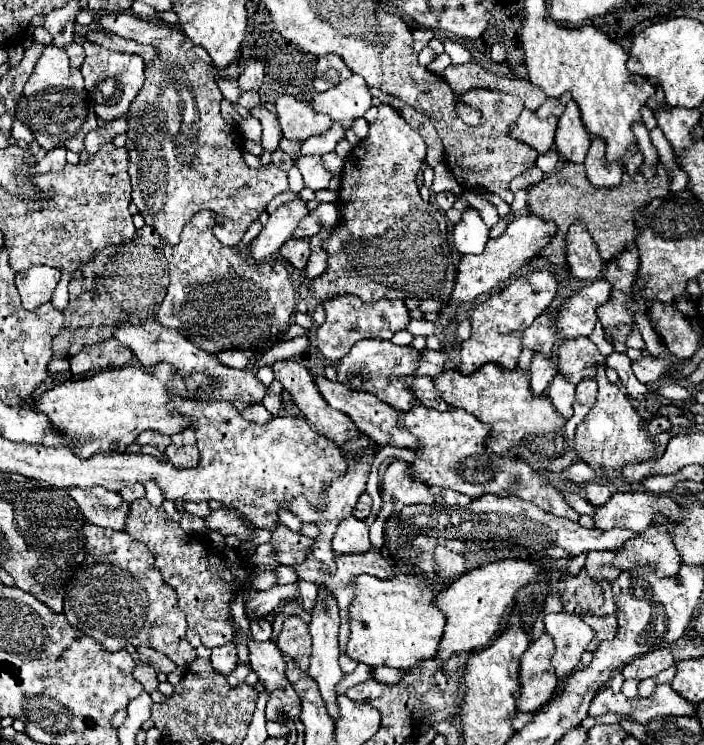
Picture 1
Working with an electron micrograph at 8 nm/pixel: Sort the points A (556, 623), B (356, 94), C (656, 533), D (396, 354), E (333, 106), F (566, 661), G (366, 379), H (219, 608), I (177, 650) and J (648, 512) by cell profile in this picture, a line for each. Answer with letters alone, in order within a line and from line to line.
A F
B E
C
D G
H
I
J

